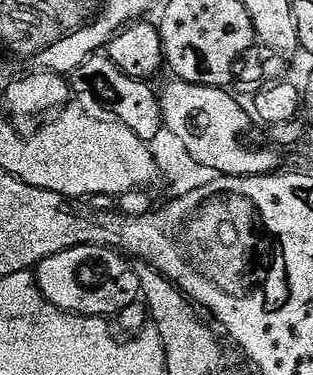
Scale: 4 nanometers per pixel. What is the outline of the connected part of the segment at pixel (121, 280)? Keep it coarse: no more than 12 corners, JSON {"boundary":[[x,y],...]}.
{"boundary":[[73,246],[38,263],[46,300],[114,316],[136,290],[108,246]]}

